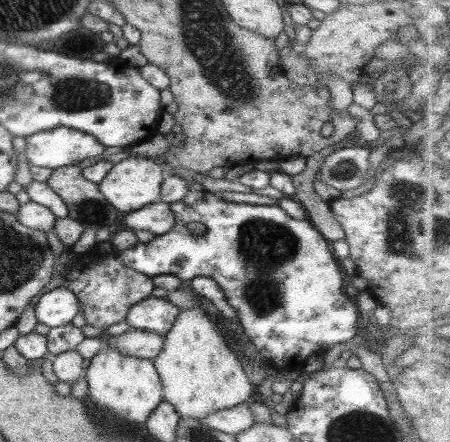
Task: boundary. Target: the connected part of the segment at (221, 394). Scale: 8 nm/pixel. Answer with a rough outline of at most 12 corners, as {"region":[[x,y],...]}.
{"region":[[181,310],[152,362],[163,400],[202,420],[252,396],[205,313]]}

